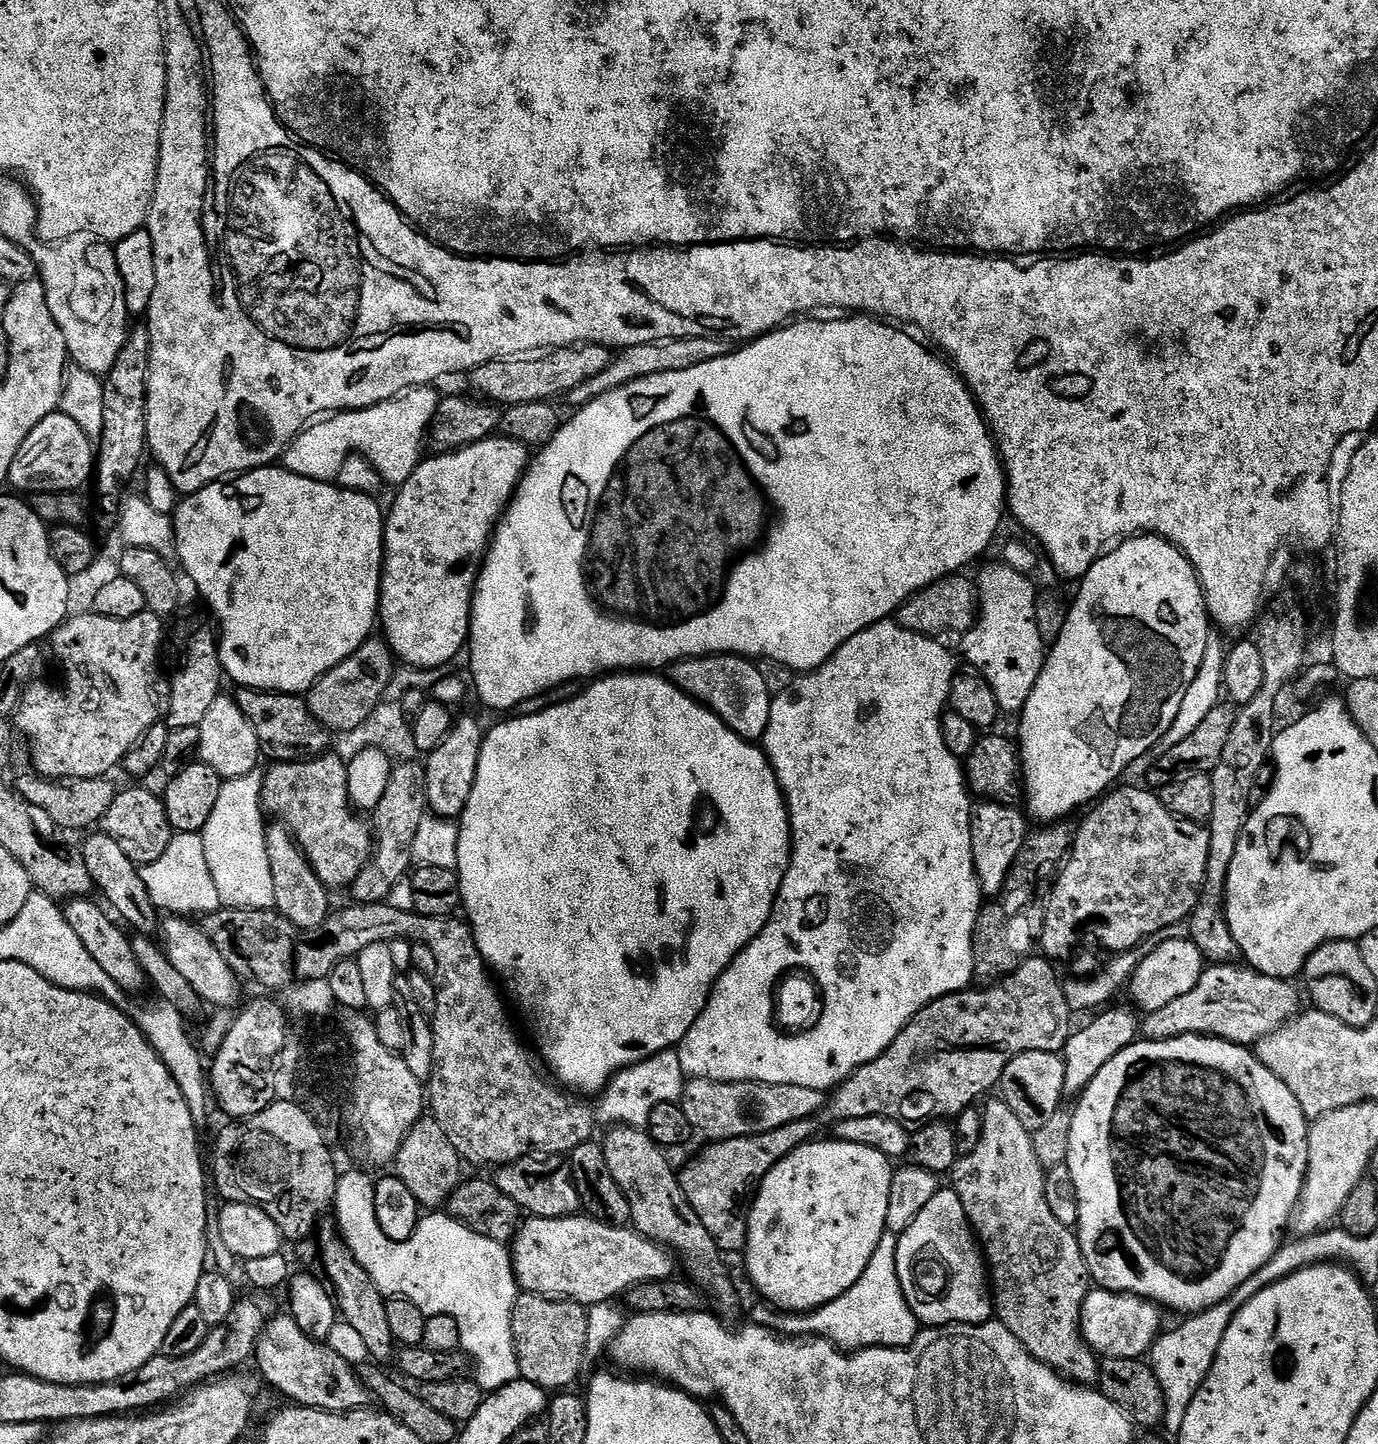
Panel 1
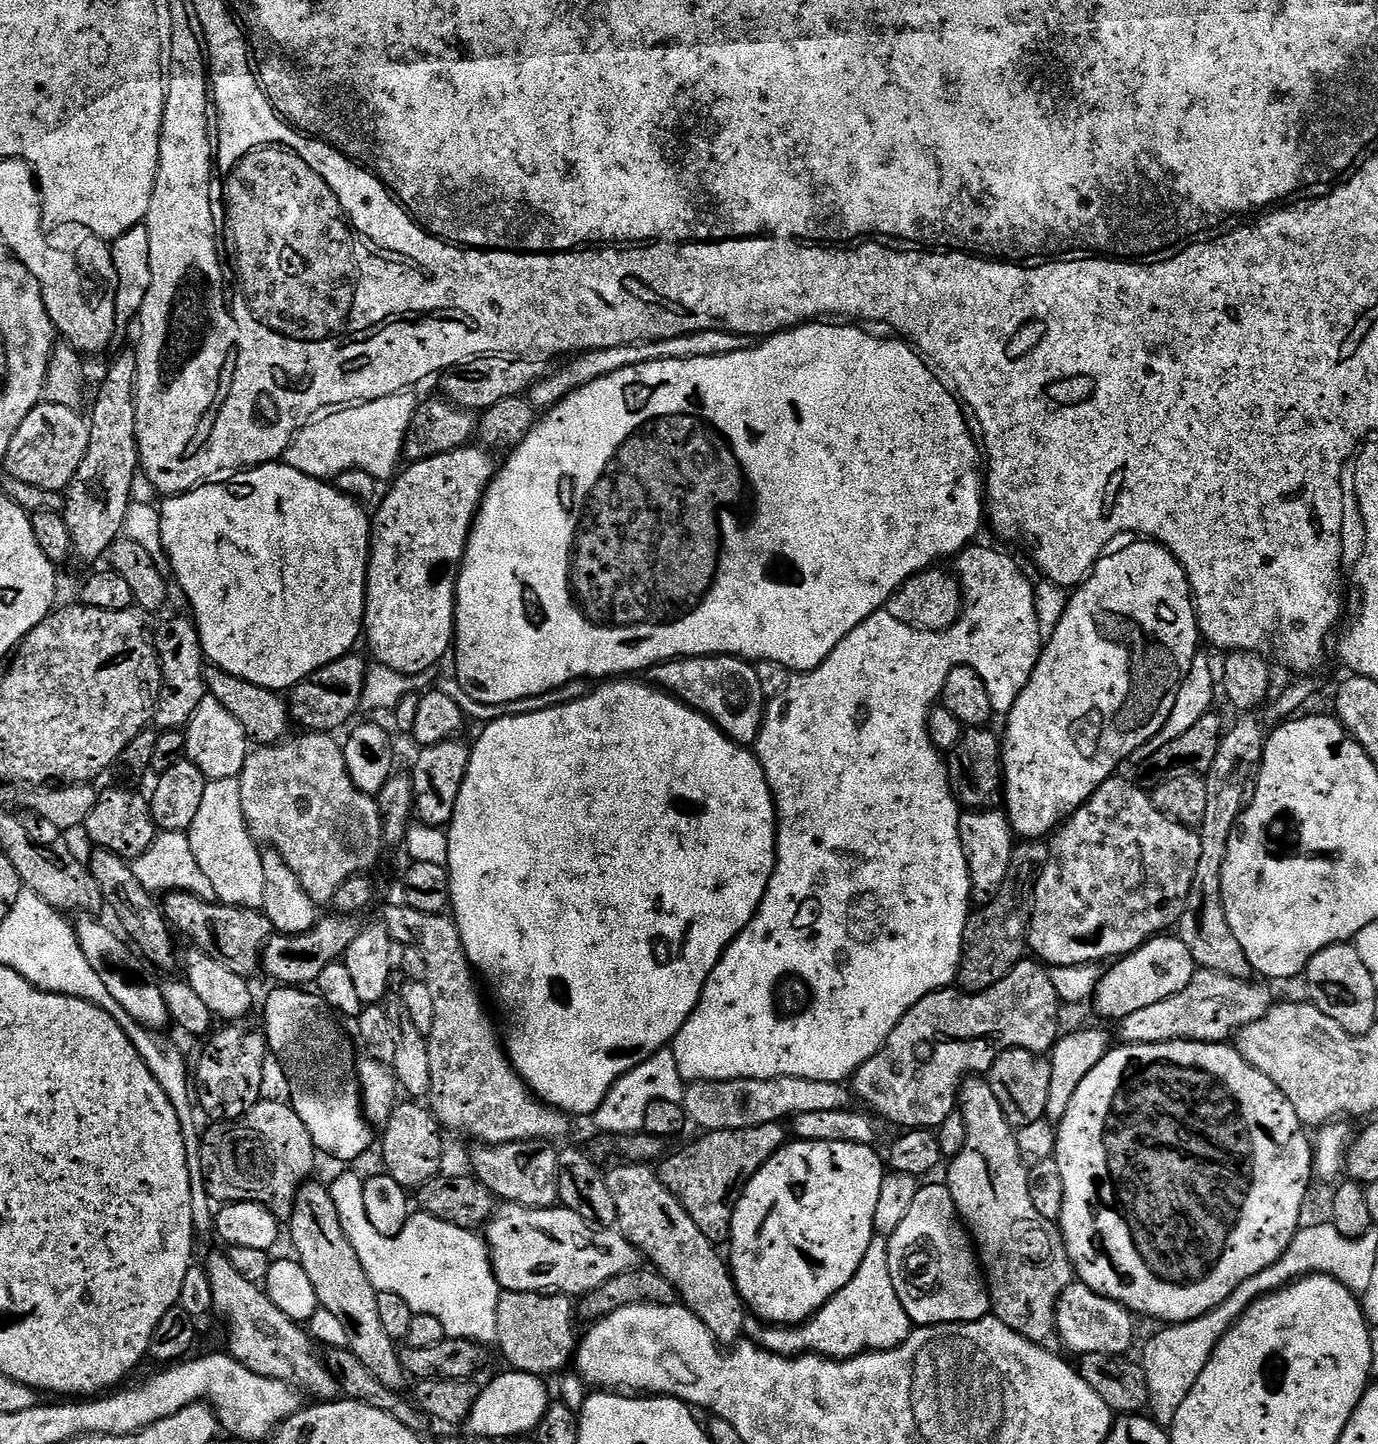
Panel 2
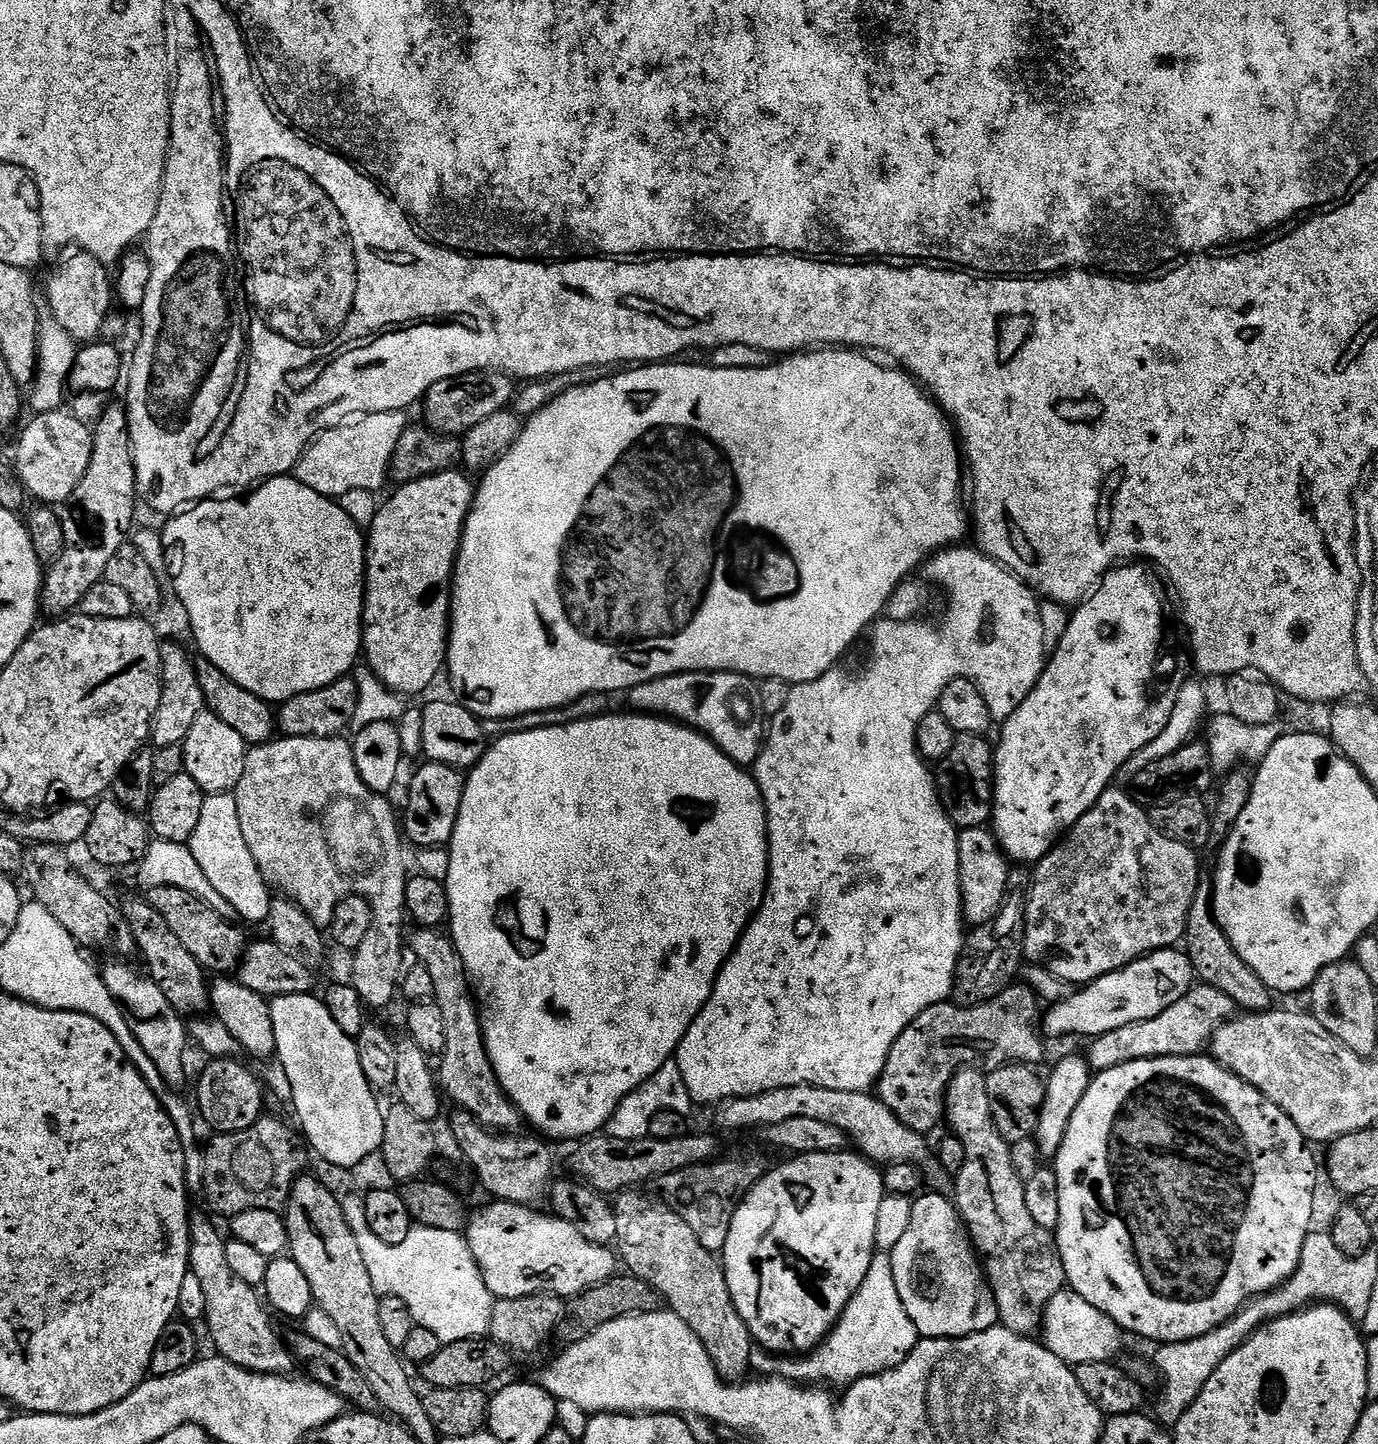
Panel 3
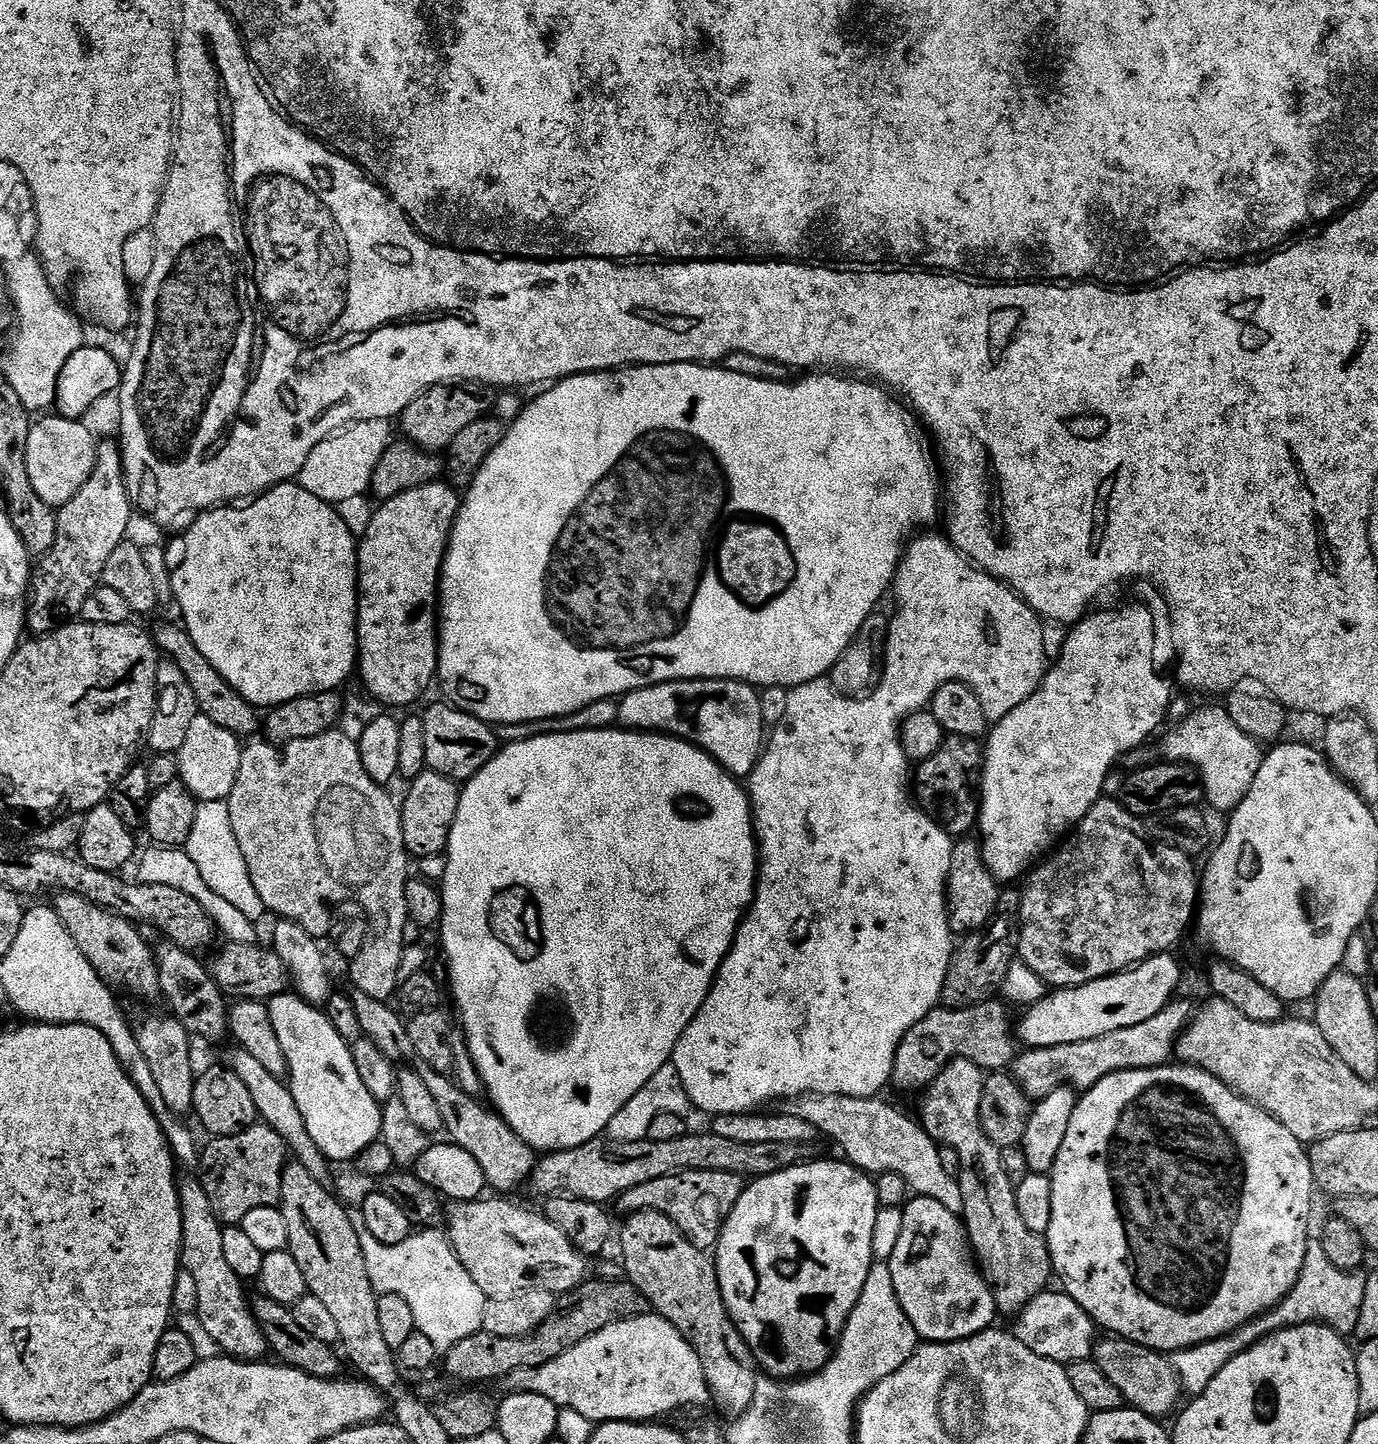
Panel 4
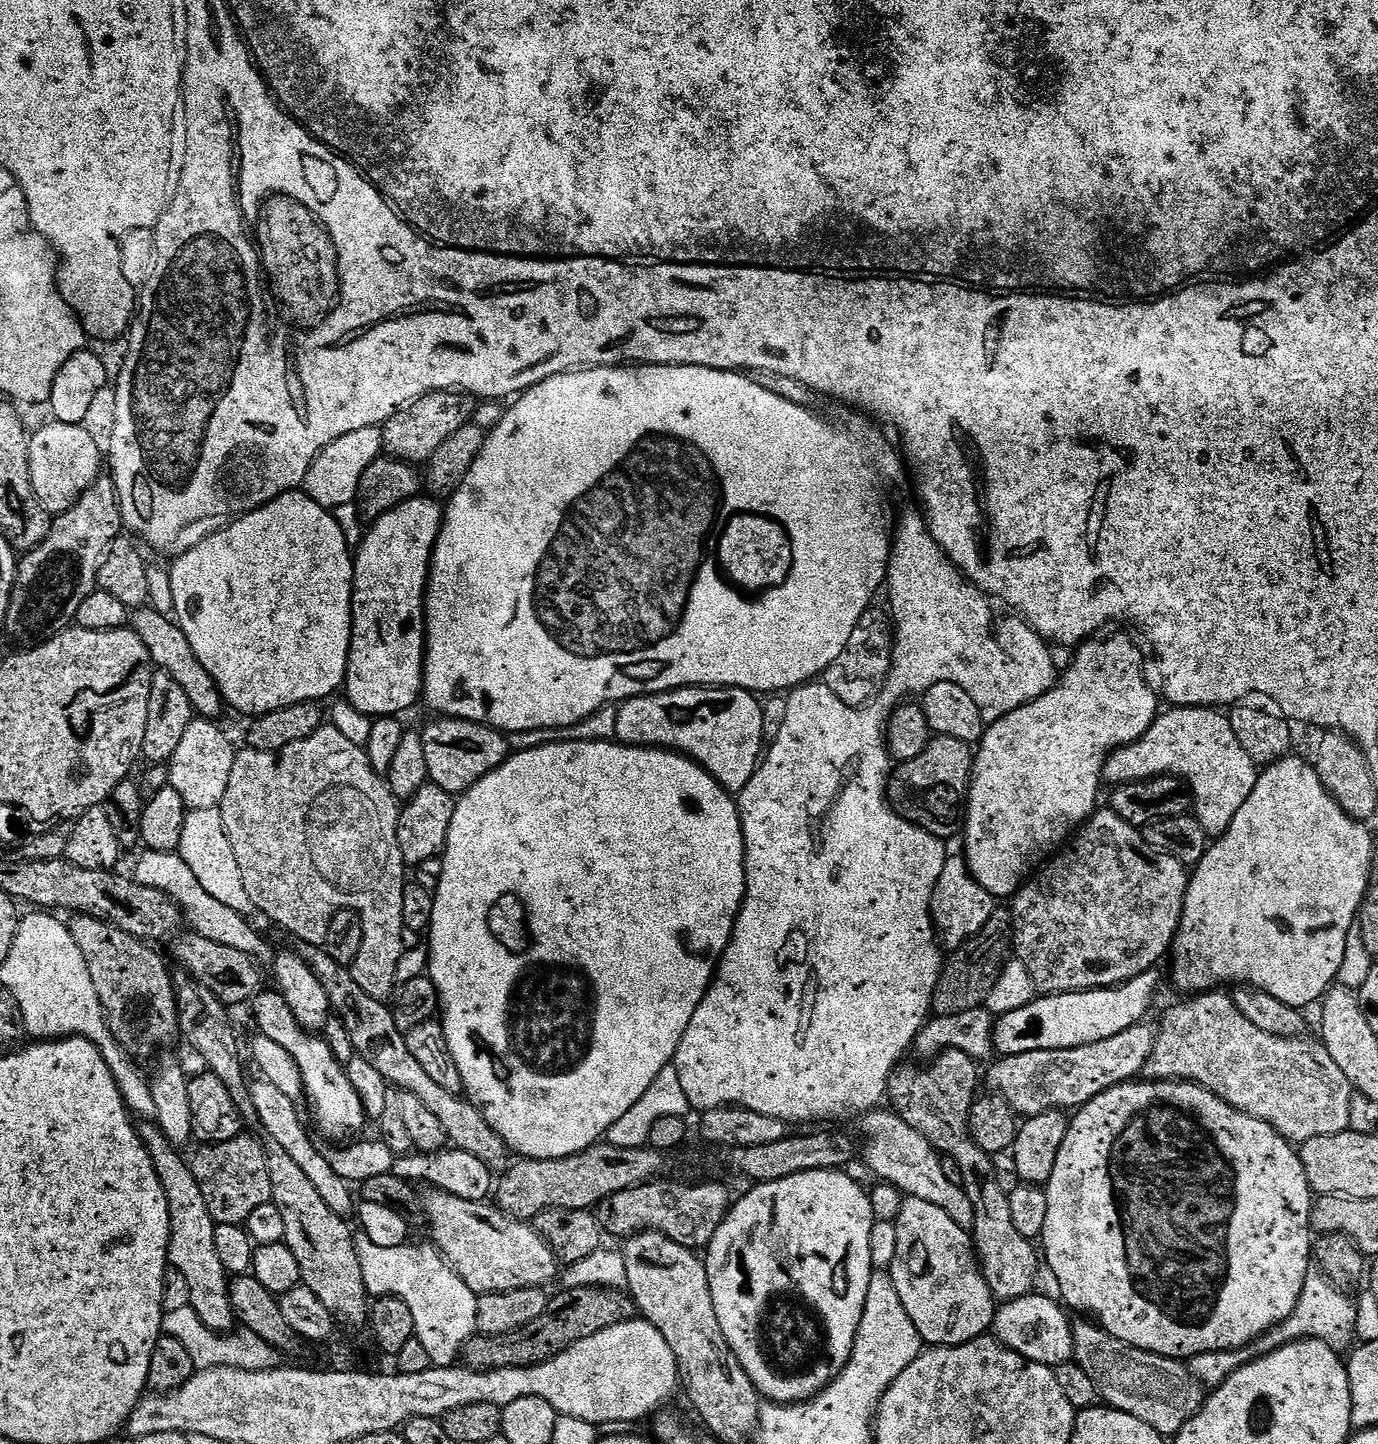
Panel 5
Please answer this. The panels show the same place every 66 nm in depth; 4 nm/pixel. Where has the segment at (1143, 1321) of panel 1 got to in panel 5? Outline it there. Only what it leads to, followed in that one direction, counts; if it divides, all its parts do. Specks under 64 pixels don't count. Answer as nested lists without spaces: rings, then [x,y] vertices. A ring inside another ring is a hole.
[[[1029,1294],[1017,1300],[1003,1301],[996,1309],[996,1317],[992,1319],[990,1332],[1000,1343],[1018,1354],[1022,1354],[1030,1362],[1038,1362],[1039,1364],[1046,1365],[1047,1368],[1057,1369],[1060,1365],[1069,1363],[1069,1361],[1073,1359],[1076,1351],[1074,1334],[1072,1333],[1074,1324],[1073,1321],[1068,1321],[1067,1314],[1069,1315],[1069,1313],[1059,1299],[1053,1298],[1053,1300],[1051,1300],[1048,1296],[1036,1295],[1037,1294]]]

